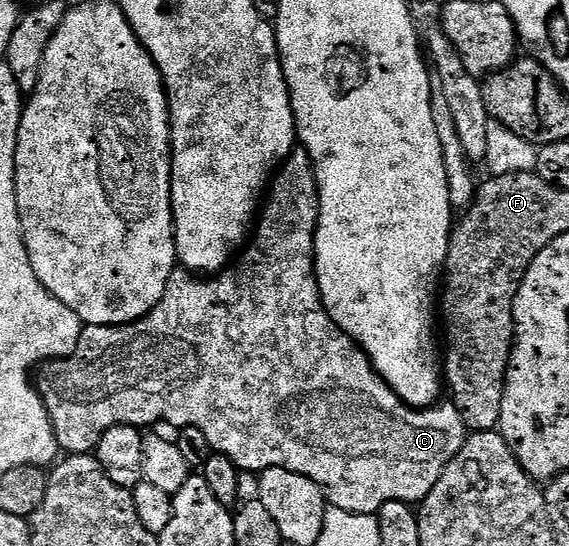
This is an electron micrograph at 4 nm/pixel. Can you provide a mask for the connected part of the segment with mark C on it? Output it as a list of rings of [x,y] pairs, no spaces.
[[[298,146],[286,157],[271,183],[268,201],[256,222],[254,243],[253,238],[249,243],[250,262],[242,262],[239,266],[231,265],[209,280],[195,276],[189,270],[175,268],[160,304],[152,313],[146,314],[139,322],[131,322],[129,326],[86,326],[70,357],[47,362],[41,367],[42,379],[37,379],[36,385],[42,395],[42,402],[46,405],[50,423],[54,426],[59,447],[70,456],[90,454],[97,451],[98,442],[104,432],[108,432],[108,428],[147,428],[146,426],[154,426],[157,422],[171,422],[174,428],[200,428],[207,436],[212,450],[228,456],[238,465],[239,471],[261,472],[268,468],[284,468],[312,480],[316,485],[325,488],[326,501],[330,506],[346,512],[375,515],[386,503],[421,503],[439,482],[447,464],[464,448],[468,437],[466,425],[453,401],[446,400],[425,408],[415,408],[402,401],[401,396],[374,370],[370,357],[363,352],[362,347],[335,324],[330,313],[326,311],[326,305],[322,303],[322,293],[314,271],[314,233],[317,227],[318,185],[314,175],[314,162],[308,152]]]

